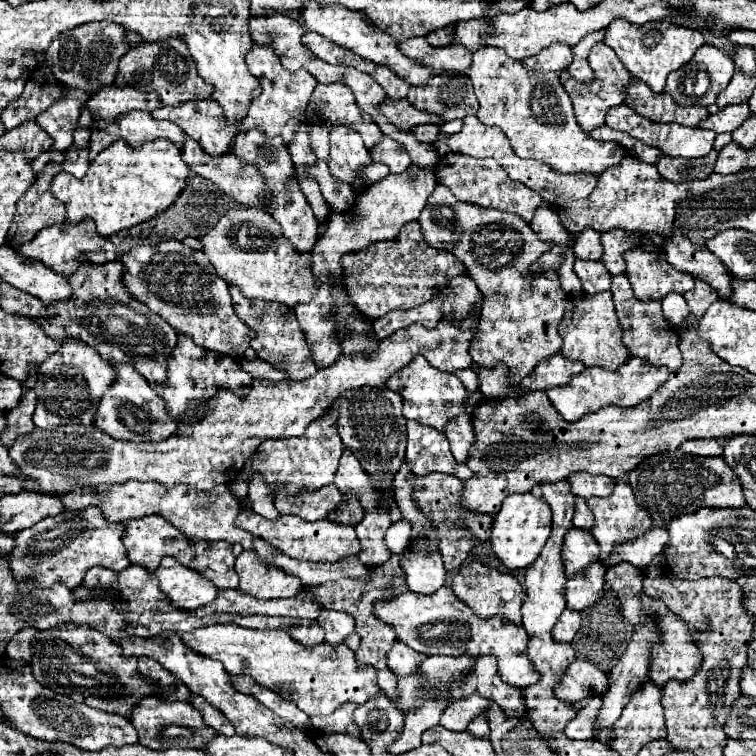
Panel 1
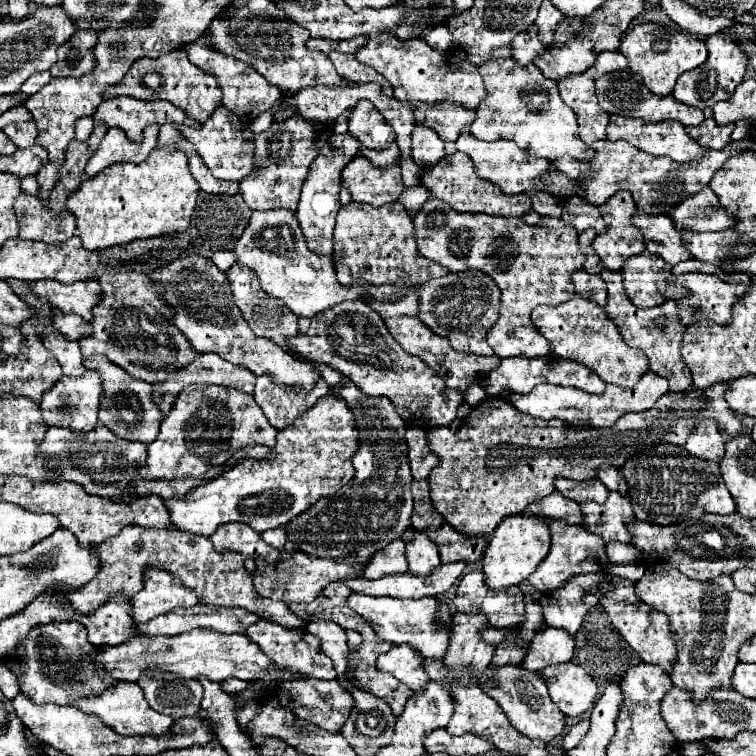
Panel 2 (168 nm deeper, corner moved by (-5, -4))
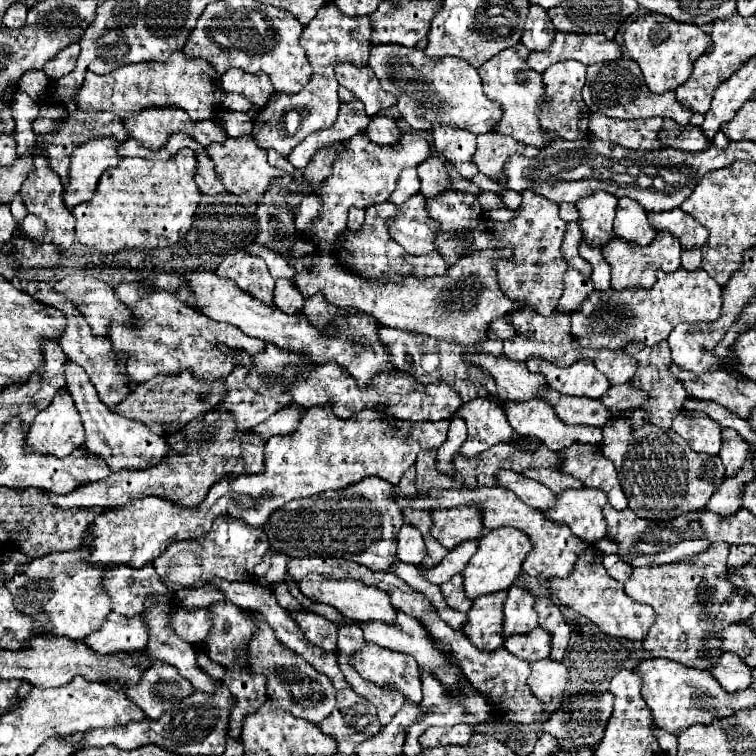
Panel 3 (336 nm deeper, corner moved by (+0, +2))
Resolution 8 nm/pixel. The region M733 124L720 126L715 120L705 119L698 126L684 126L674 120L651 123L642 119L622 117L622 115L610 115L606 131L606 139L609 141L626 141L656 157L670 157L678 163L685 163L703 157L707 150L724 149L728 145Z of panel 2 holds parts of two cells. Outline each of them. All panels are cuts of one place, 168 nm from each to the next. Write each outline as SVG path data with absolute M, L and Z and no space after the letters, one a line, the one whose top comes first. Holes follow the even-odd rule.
M610 115L606 131L606 139L609 141L626 141L656 157L670 157L678 163L685 163L703 157L707 150L698 145L697 141L689 137L686 126L674 120L651 123L642 119L622 117L622 115Z
M712 118L705 119L698 126L687 126L686 130L689 137L697 141L700 147L706 150L719 150L728 145L733 126L733 124L717 125Z

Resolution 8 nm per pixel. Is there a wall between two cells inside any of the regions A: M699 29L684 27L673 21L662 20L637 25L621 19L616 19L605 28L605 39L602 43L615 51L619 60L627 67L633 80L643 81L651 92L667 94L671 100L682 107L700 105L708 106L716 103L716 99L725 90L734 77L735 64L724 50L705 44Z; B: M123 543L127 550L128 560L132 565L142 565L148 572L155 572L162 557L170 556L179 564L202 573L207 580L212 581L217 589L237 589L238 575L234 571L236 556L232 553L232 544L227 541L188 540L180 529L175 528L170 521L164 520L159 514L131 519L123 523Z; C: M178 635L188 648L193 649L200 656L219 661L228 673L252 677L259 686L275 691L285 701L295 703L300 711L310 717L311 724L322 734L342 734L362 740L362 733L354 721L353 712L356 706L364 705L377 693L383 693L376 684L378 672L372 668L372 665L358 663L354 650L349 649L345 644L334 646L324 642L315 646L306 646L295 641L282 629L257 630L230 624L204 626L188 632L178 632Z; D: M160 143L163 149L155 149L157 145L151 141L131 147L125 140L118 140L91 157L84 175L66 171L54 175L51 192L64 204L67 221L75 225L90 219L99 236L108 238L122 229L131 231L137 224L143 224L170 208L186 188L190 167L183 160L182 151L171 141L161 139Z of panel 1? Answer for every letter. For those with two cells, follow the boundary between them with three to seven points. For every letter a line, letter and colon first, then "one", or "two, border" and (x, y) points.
A: two, border (704, 44), (687, 62), (673, 70), (666, 77), (664, 86), (661, 89), (662, 92)
B: one
C: two, border (356, 705), (353, 702), (347, 701), (327, 715), (316, 715), (310, 718)
D: one

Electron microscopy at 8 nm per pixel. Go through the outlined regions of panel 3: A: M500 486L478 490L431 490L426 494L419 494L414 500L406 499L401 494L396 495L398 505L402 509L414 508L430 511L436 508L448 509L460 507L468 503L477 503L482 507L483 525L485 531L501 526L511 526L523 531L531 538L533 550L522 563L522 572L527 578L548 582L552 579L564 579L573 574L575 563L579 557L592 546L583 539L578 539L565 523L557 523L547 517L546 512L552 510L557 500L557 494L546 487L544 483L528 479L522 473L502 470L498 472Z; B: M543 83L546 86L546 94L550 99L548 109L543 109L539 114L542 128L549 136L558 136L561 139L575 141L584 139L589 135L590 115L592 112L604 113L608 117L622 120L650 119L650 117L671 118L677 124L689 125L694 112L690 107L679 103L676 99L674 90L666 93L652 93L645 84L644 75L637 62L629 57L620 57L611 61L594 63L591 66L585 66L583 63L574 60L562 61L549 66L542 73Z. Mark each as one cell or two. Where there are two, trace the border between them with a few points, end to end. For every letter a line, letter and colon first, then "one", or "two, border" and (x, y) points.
A: two, border (500, 486), (510, 489), (528, 506), (533, 506), (545, 512)
B: two, border (587, 66), (581, 95), (582, 100), (591, 112)

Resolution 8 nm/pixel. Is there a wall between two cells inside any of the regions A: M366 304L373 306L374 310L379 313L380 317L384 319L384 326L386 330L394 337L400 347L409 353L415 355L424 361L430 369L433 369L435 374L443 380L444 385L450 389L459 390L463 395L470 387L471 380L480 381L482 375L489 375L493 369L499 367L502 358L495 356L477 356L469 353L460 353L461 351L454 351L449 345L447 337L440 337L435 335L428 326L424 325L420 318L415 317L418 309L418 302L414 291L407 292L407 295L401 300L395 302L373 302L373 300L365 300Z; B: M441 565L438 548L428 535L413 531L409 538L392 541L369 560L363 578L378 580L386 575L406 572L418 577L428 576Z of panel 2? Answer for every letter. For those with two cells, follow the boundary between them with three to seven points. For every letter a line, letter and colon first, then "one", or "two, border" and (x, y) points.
A: two, border (414, 316), (400, 315), (384, 319)
B: two, border (405, 540), (404, 556), (409, 571)

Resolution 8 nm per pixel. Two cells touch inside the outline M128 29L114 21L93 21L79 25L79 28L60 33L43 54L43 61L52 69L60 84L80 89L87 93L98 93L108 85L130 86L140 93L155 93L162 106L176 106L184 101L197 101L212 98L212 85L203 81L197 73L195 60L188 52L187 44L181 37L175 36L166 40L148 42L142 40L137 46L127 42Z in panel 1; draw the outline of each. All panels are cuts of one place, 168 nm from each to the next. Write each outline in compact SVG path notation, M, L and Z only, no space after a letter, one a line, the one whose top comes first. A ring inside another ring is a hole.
M109 20L79 25L79 28L60 33L43 54L43 61L60 84L87 93L98 93L100 89L115 84L119 60L134 47L127 42L127 32L125 26Z
M178 36L152 42L142 40L137 46L129 49L119 60L114 85L130 86L140 93L155 93L162 106L176 106L184 101L209 99L212 98L214 90L212 85L203 81L197 73L195 60L192 60L187 44Z

